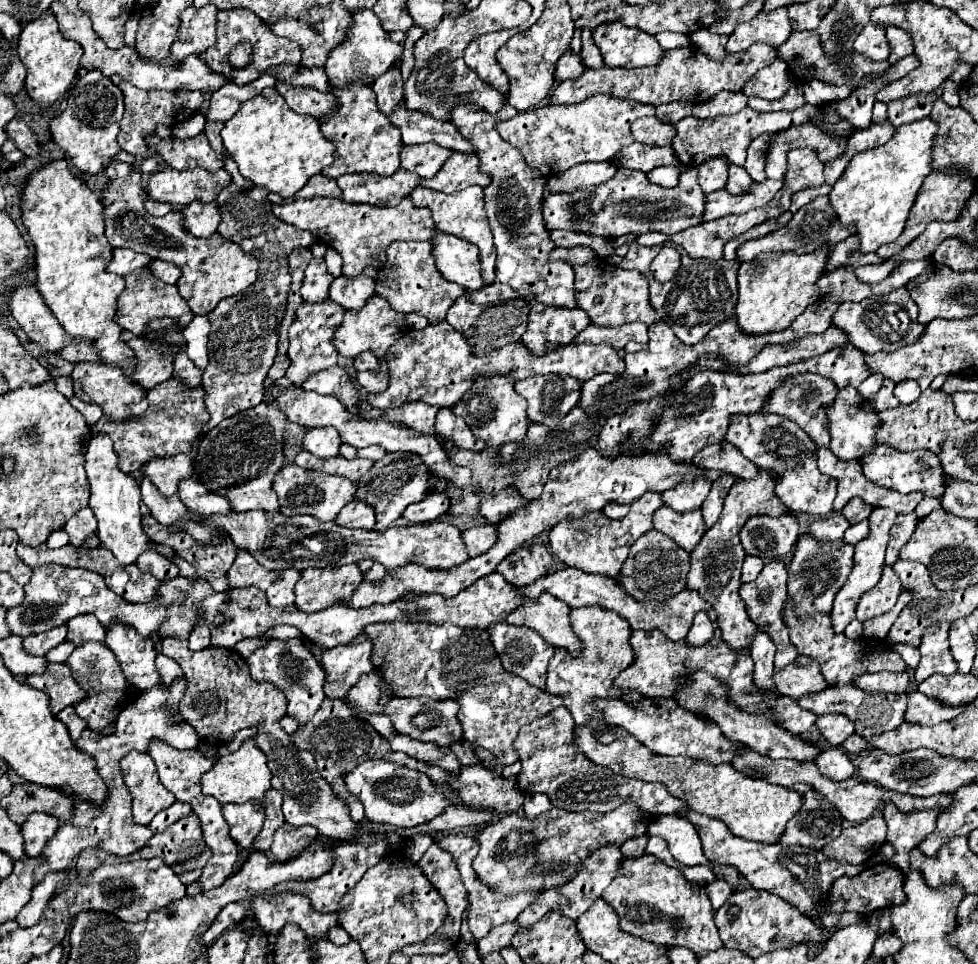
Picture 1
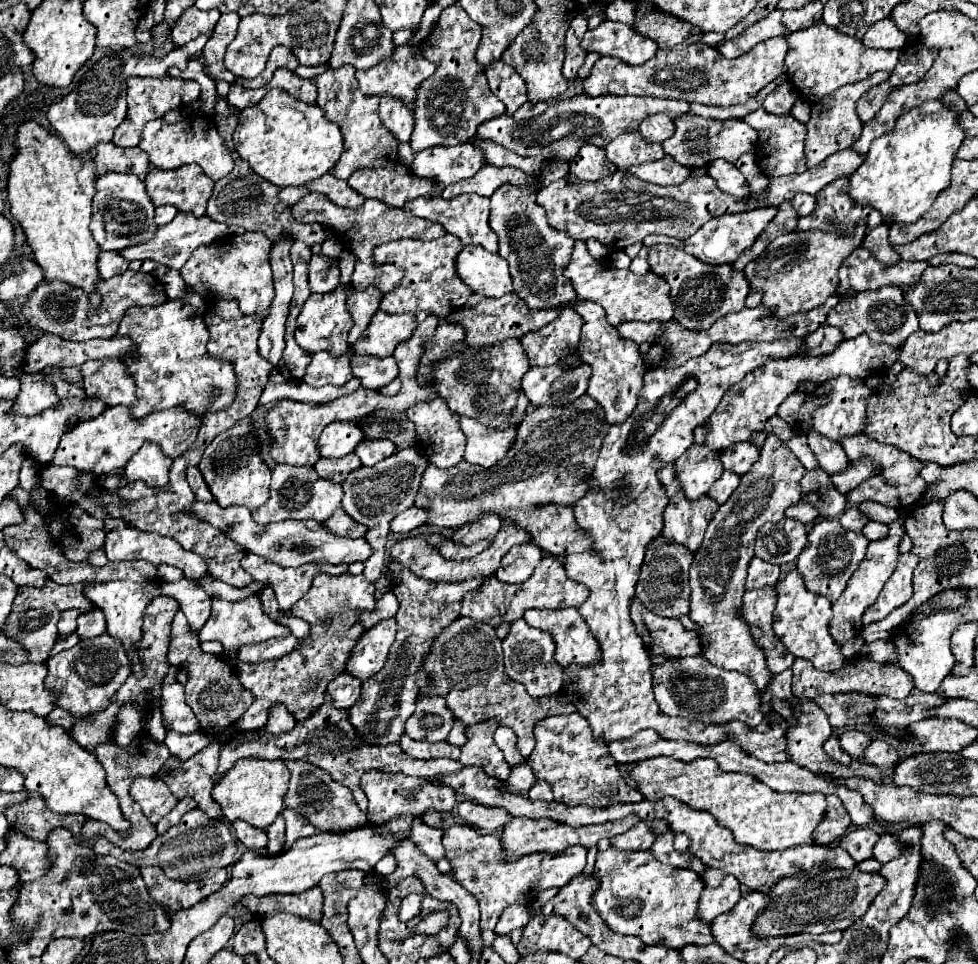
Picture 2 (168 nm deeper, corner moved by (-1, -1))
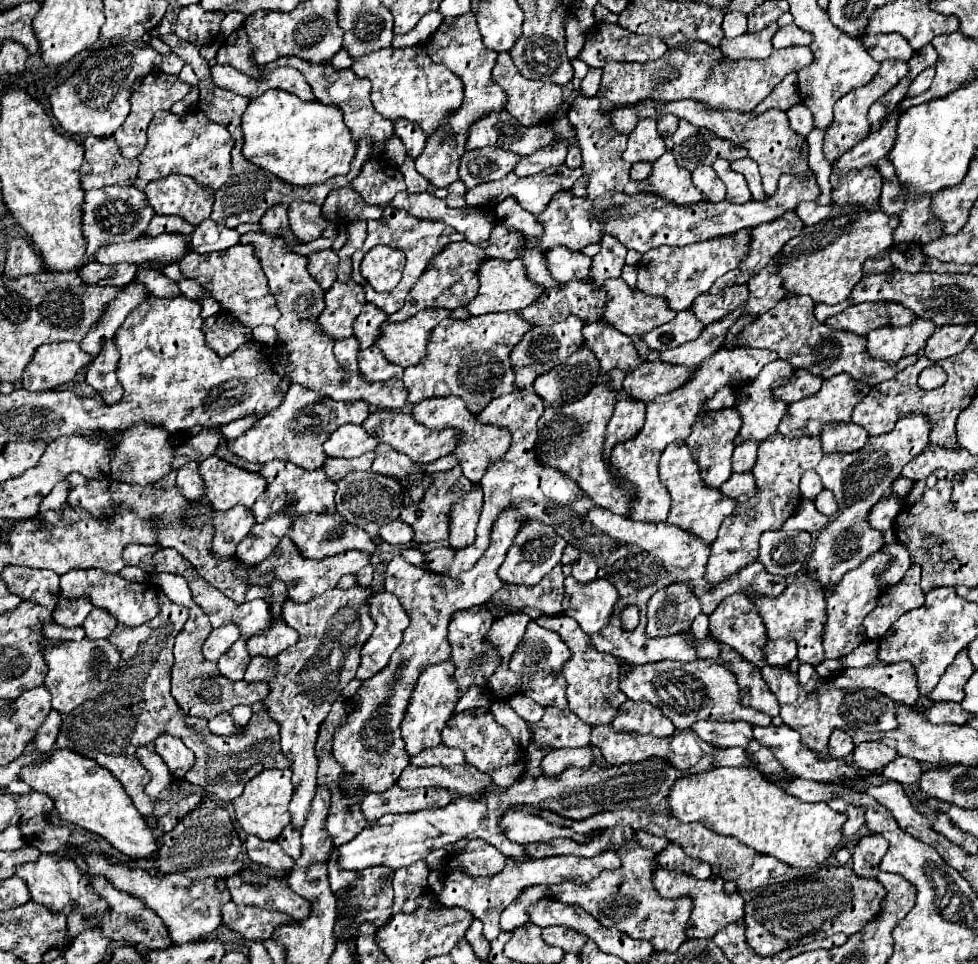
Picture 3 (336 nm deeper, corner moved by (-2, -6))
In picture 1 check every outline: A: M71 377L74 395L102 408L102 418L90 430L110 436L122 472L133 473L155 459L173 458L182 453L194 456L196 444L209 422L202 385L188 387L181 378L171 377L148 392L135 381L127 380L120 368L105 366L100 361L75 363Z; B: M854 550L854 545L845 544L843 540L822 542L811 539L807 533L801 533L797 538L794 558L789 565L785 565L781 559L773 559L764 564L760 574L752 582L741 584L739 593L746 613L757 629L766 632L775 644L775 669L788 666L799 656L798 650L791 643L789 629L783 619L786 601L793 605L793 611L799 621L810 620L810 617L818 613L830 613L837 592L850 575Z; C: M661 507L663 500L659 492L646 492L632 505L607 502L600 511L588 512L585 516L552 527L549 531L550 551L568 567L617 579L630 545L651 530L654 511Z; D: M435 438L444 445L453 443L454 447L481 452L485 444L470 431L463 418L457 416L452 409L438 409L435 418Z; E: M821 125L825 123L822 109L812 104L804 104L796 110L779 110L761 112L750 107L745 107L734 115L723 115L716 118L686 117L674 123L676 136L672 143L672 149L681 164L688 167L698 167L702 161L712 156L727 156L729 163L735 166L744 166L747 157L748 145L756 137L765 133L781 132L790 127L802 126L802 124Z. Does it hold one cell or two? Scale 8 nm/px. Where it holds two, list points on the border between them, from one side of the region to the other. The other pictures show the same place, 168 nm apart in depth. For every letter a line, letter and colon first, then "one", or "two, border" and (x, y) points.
A: two, border (148, 392), (148, 405), (141, 415), (133, 416), (120, 422), (115, 422), (102, 415)
B: two, border (787, 565), (786, 583), (787, 600)
C: two, border (631, 505), (627, 513), (620, 518), (611, 518), (598, 511)
D: one
E: one

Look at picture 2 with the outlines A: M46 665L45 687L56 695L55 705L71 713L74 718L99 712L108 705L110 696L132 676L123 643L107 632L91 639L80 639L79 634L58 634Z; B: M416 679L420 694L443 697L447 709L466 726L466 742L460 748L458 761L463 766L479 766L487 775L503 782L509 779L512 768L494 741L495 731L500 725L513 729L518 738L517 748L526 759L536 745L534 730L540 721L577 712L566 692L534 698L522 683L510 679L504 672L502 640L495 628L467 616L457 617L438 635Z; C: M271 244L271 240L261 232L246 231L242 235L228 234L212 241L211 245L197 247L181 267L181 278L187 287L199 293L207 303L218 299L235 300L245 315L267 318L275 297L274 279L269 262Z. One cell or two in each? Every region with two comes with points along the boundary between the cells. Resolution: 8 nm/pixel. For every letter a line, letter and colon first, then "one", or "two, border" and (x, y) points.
A: two, border (80, 639), (70, 648), (60, 650), (50, 656)
B: two, border (500, 724), (494, 718), (488, 718), (466, 726)
C: one

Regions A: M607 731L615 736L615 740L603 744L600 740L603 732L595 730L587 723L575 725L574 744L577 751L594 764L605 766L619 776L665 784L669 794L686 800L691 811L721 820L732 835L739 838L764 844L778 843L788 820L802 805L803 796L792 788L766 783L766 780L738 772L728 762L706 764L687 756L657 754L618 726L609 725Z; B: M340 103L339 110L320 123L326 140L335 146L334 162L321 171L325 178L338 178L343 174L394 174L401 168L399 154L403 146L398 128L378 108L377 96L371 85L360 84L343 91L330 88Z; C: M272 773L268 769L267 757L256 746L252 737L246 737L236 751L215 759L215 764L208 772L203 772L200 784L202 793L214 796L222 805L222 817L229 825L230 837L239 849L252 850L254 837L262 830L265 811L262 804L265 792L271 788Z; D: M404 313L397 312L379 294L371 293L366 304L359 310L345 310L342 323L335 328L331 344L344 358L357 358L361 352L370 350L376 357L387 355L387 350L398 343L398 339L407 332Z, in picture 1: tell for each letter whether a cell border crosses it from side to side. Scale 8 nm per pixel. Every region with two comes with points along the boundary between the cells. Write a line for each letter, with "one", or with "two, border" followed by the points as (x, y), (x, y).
A: one
B: one
C: two, border (261, 804), (255, 799), (249, 799), (241, 803), (226, 802), (222, 805)
D: one

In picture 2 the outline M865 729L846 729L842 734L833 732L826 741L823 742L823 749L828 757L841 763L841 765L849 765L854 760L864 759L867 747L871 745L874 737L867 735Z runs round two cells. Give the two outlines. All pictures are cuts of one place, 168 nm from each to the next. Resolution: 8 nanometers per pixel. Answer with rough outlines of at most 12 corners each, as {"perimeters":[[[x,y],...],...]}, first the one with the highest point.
{"perimeters":[[[865,729],[839,734],[843,751],[852,761],[864,759],[873,742]],[[839,732],[823,742],[823,749],[828,757],[849,765],[851,756],[843,751]]]}

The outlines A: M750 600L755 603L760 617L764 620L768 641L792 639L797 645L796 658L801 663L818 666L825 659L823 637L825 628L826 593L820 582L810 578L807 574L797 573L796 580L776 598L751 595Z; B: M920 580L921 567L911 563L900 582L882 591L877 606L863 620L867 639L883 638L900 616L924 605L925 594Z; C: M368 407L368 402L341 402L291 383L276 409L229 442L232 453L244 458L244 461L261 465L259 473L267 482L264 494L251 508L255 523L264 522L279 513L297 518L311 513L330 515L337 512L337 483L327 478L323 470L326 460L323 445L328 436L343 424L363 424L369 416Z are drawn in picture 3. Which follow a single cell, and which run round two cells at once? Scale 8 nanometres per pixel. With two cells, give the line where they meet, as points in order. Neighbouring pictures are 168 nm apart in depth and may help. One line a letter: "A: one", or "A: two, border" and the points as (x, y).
A: one
B: one
C: two, border (261, 465), (275, 459), (286, 459), (308, 469), (322, 467)

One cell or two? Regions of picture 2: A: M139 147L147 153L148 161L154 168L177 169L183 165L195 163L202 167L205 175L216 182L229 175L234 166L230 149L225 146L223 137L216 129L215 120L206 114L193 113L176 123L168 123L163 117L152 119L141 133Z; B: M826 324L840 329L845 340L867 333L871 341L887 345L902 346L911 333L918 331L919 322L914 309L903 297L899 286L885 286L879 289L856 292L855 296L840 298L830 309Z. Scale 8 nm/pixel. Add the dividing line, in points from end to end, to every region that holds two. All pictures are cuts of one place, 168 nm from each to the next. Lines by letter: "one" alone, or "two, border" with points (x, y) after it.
A: one
B: one

